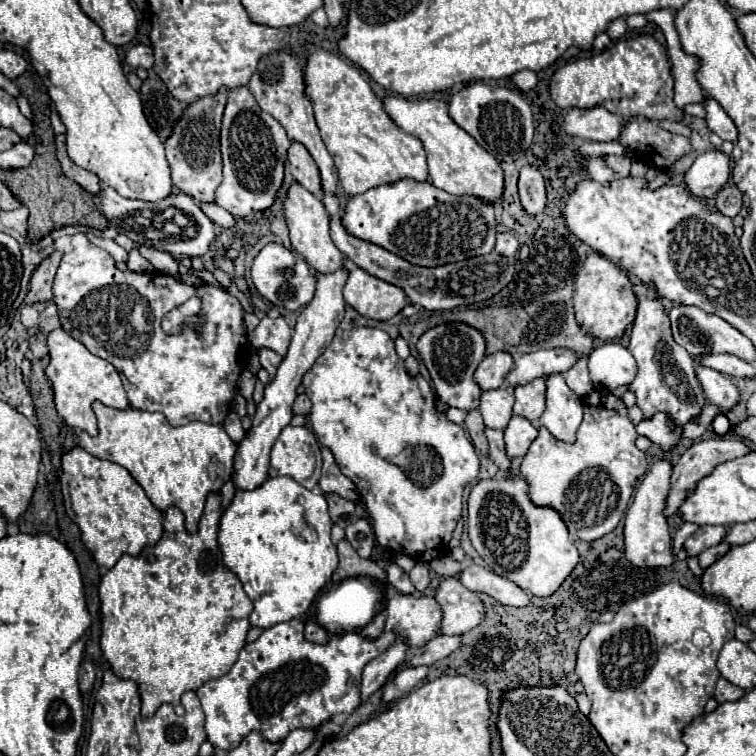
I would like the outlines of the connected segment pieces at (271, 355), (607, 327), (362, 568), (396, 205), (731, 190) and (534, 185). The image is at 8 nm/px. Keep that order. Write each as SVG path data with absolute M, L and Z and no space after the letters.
M262 349L260 351L260 363L268 371L270 379L272 379L272 375L276 375L276 367L280 365L280 361L282 361L282 357L276 355L272 349Z
M592 253L580 267L576 275L576 293L574 293L574 309L580 325L588 327L594 337L600 339L620 339L628 325L634 323L638 299L632 289L632 281L626 273L622 273L614 263L610 263L604 255Z
M342 539L338 543L338 557L340 557L340 565L338 565L338 575L342 579L346 577L370 577L370 579L376 579L378 583L384 583L386 579L386 573L382 567L378 567L374 561L370 559L362 559L354 549L352 545Z
M408 179L392 185L380 185L352 197L344 205L342 223L350 235L380 245L394 255L404 255L406 261L424 267L436 267L486 255L494 249L496 241L492 205L486 205L476 197L456 197L432 187L430 183L416 183Z
M728 183L726 187L722 187L718 193L716 193L716 209L722 213L722 215L728 215L728 217L736 217L740 213L740 207L742 207L742 193L740 189L734 185L734 183Z
M530 165L520 169L520 181L518 181L520 201L524 211L530 215L538 215L546 207L546 185L540 175L540 171L532 169Z

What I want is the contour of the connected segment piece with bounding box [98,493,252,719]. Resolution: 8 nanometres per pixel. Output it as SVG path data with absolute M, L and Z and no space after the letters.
M210 493L208 499L206 499L206 507L204 507L204 515L202 515L202 521L200 521L200 527L198 527L198 533L196 535L188 535L188 531L184 529L184 515L180 509L176 507L170 507L166 513L164 513L164 535L162 539L154 545L154 547L146 547L140 557L130 557L130 555L122 555L120 561L102 577L100 581L100 601L102 601L102 637L100 637L100 649L106 657L106 661L110 663L112 671L116 677L120 679L132 679L138 683L138 691L140 691L140 699L142 699L142 709L140 709L140 715L144 719L152 717L156 713L156 709L164 703L172 705L176 714L182 716L185 714L185 709L182 708L180 699L182 693L186 691L196 691L198 687L202 687L208 679L218 679L220 675L226 675L230 671L230 667L236 663L238 659L238 653L240 649L246 645L246 633L248 633L248 615L252 613L252 601L248 599L248 595L244 593L242 589L242 583L238 581L238 577L234 573L230 573L224 563L222 563L222 553L218 549L218 525L220 525L220 495L218 493Z

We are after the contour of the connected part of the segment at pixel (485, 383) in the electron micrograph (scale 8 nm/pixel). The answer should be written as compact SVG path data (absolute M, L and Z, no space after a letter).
M500 351L494 355L486 355L472 377L482 391L490 391L490 389L502 387L504 375L510 371L510 367L512 367L512 357Z

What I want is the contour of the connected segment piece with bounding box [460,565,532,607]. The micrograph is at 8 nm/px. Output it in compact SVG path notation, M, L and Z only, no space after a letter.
M470 565L470 567L462 569L460 583L470 591L486 593L486 595L494 597L500 605L528 607L528 603L532 603L530 593L522 591L512 581L508 581L508 579L496 575L494 571L486 569L486 567L480 567L480 565Z

